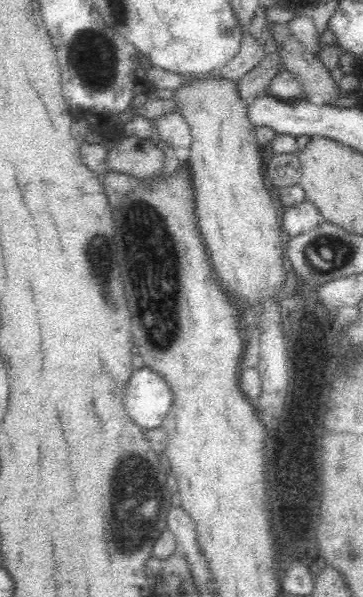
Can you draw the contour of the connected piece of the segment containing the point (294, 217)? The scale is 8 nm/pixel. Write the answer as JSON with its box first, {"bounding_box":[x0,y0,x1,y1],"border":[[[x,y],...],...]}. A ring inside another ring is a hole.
{"bounding_box":[281,201,323,237],"border":[[[304,201],[299,206],[286,208],[281,221],[282,230],[287,232],[289,236],[294,237],[299,233],[313,230],[313,228],[323,222],[323,217],[321,217],[318,207],[315,204]]]}

